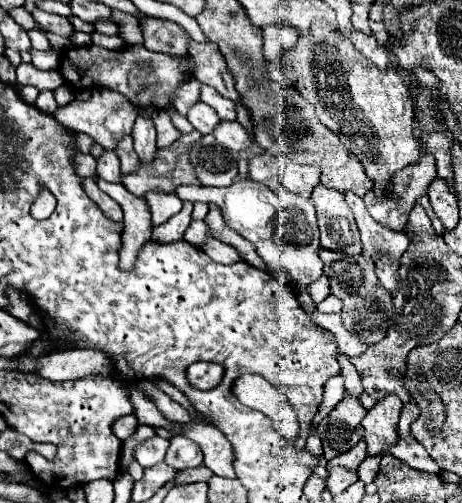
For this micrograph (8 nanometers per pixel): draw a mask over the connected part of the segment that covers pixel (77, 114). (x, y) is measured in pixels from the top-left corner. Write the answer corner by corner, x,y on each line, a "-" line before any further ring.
95,88
91,100
87,100
87,102
73,100
71,104
57,108
57,112
55,112
57,122
61,122
65,128
69,128
73,132
89,134
105,150
115,150
121,136
131,134
131,128
133,128
133,122
135,122
137,116
139,116
139,110
137,110
135,104
131,104
119,92
113,92
113,90
107,90
107,88

